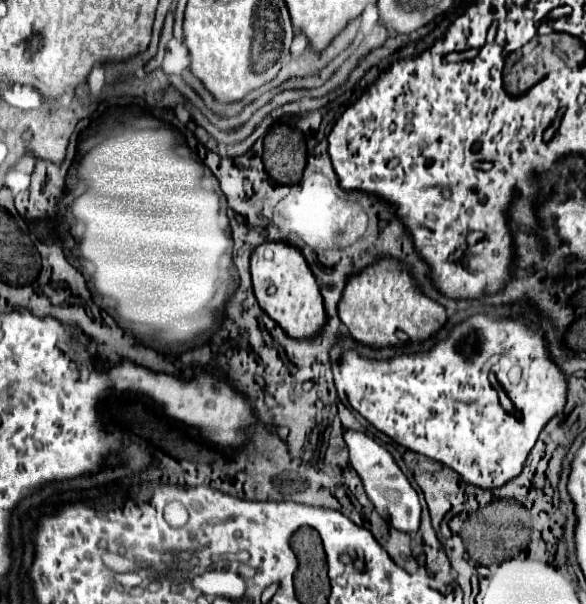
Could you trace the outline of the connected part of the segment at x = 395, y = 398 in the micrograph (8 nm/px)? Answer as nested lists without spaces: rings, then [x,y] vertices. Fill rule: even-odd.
[[[484,313],[456,325],[448,339],[428,353],[400,355],[390,361],[370,361],[350,351],[342,357],[340,379],[344,381],[350,405],[378,431],[410,451],[440,461],[454,469],[464,483],[482,489],[502,487],[522,473],[524,461],[540,431],[566,403],[566,379],[544,349],[544,333],[524,319],[494,319]],[[490,375],[496,375],[506,395],[514,401],[518,417],[500,405]]]

